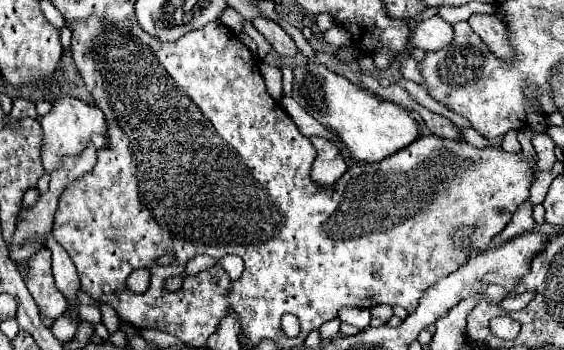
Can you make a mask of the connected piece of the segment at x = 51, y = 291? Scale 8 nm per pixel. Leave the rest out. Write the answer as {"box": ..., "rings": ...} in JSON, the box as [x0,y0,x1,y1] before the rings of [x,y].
{"box":[22,253,68,319],"rings":[[[52,253],[34,255],[32,261],[26,265],[26,269],[22,269],[22,277],[24,277],[26,287],[28,287],[30,295],[34,297],[38,309],[46,317],[56,319],[58,315],[62,315],[66,311],[68,301],[54,285],[50,261],[52,261]]]}

